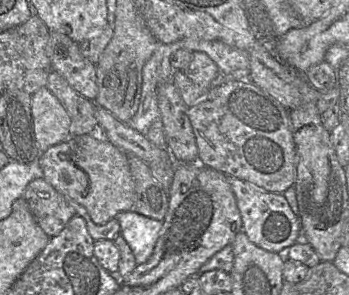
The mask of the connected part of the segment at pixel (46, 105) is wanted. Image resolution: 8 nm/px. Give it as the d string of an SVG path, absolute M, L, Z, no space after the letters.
M47 87L32 94L31 112L40 154L71 137L70 116Z

